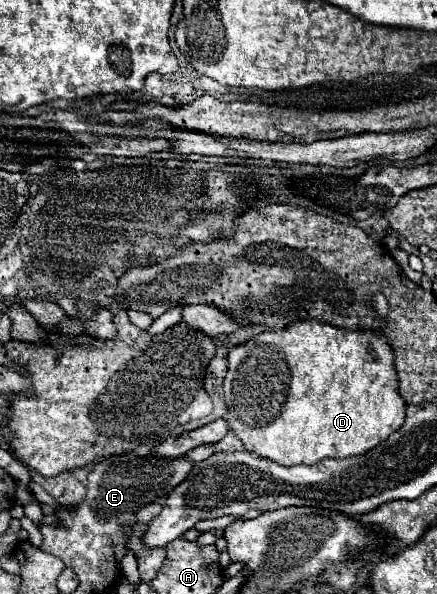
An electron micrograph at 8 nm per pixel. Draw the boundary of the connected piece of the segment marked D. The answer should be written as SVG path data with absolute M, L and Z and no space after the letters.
M298 320L290 324L288 328L274 330L274 332L262 332L254 336L252 340L234 346L228 352L228 372L224 378L224 400L228 406L226 420L230 424L230 430L242 440L246 450L256 452L258 456L274 460L284 466L316 464L322 458L344 458L344 456L356 456L356 454L368 452L370 448L384 442L392 432L396 432L404 424L404 410L406 410L406 404L398 394L398 374L394 366L394 352L386 336L380 332L372 332L372 330L344 330L344 328L336 328L324 322L316 322L316 320Z

